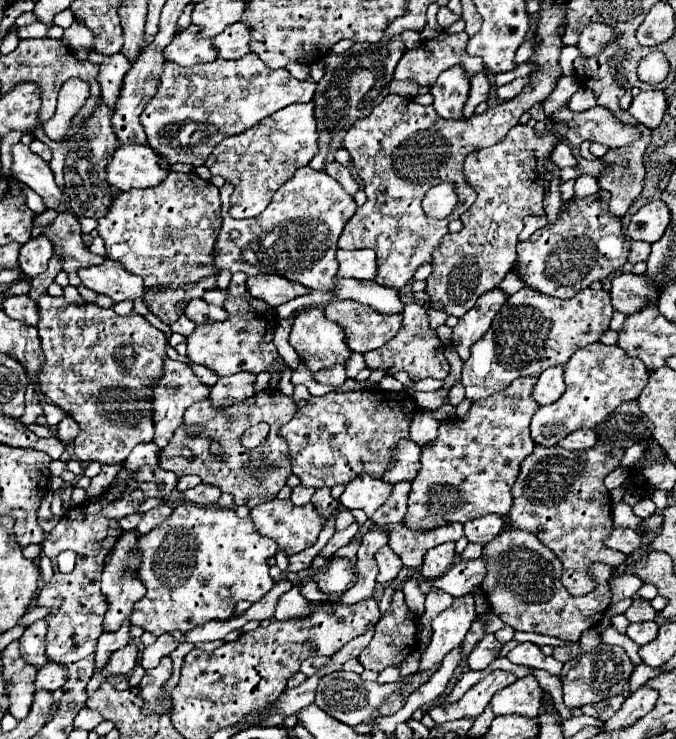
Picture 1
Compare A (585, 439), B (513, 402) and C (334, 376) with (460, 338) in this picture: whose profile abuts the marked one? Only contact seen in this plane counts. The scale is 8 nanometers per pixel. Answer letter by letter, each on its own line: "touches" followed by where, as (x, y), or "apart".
A: apart
B: apart
C: apart

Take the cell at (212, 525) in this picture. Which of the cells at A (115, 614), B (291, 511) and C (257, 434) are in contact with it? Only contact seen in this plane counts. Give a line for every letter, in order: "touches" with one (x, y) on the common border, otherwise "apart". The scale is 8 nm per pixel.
A: touches (138, 576)
B: touches (263, 534)
C: apart

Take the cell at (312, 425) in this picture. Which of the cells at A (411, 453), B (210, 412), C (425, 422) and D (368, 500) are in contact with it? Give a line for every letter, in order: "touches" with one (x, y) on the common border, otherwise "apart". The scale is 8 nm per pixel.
A: touches (390, 455)
B: touches (286, 441)
C: touches (411, 422)
D: touches (364, 473)

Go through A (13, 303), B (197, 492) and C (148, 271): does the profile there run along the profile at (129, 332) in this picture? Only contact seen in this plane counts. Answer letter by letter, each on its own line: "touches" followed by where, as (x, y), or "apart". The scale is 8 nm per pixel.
A: touches (39, 314)
B: apart
C: apart

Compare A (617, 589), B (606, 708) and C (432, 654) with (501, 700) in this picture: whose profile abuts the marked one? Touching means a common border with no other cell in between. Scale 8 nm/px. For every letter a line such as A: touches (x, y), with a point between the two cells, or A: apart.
A: apart
B: apart
C: apart

